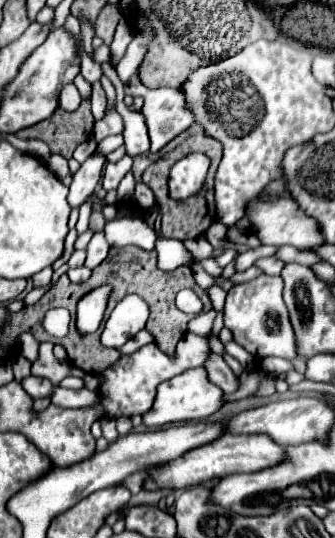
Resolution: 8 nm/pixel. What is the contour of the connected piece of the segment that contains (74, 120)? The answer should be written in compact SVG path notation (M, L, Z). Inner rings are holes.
M91 98L81 100L79 108L75 112L67 112L63 108L57 108L51 118L21 130L17 137L35 138L43 140L51 154L61 154L63 158L71 158L73 150L89 140L93 130L93 116L91 116Z

